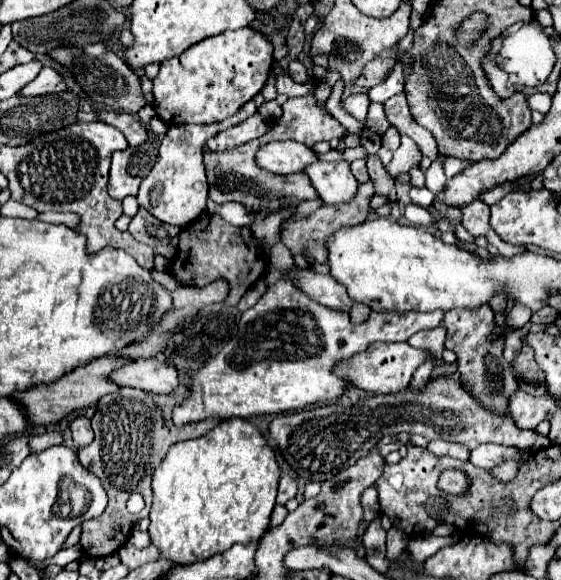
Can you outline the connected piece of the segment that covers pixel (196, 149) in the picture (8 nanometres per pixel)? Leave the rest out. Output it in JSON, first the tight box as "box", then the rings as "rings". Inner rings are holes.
{"box":[138,100,256,226],"rings":[[[250,100],[246,102],[232,118],[214,122],[214,124],[180,124],[180,126],[170,126],[168,132],[164,134],[160,148],[158,148],[158,162],[150,170],[150,174],[142,180],[140,192],[138,192],[138,204],[146,208],[152,216],[166,224],[174,226],[186,226],[196,216],[200,216],[206,210],[208,202],[208,180],[206,180],[206,168],[204,168],[204,146],[206,142],[228,130],[230,126],[242,124],[250,116],[256,114],[256,104]]]}

